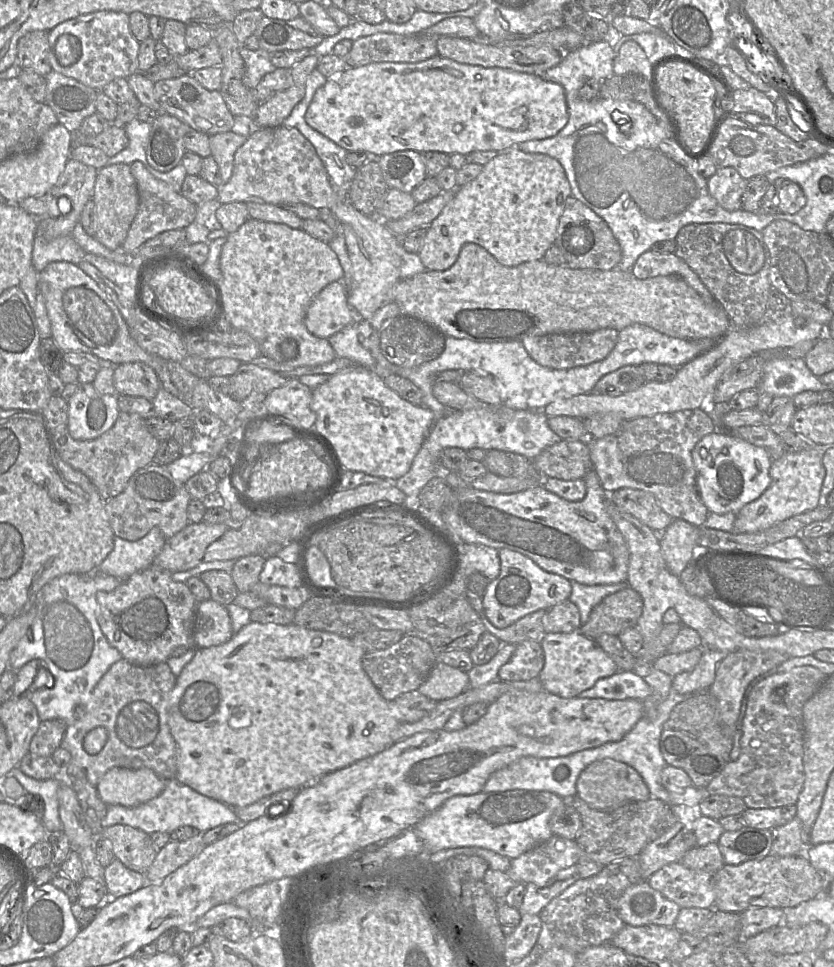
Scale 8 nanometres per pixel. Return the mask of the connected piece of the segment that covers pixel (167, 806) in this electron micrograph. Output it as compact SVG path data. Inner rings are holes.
M175 778L166 781L165 789L155 798L136 807L108 805L102 820L103 829L116 824L138 828L149 835L165 832L169 835L181 826L192 826L204 833L217 826L240 822L236 813L224 803L204 796Z

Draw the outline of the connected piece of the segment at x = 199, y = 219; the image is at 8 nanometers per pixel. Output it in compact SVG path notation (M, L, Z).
M216 199L197 204L196 216L185 229L187 244L208 242L210 232L222 229L215 215L221 204Z

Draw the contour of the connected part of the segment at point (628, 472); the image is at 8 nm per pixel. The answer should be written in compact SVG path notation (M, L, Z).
M700 408L624 421L615 433L600 439L588 439L593 469L608 494L620 488L634 488L649 492L654 495L659 506L671 518L683 519L701 527L710 511L698 493L697 471L692 459L692 451L704 436L715 431L716 427L712 419Z

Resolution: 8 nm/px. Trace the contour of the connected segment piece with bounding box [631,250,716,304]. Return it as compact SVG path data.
M648 250L642 253L631 270L638 279L677 275L692 287L708 304L716 302L699 277L674 253L657 253Z

